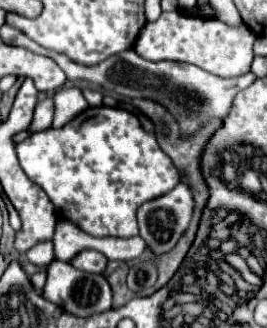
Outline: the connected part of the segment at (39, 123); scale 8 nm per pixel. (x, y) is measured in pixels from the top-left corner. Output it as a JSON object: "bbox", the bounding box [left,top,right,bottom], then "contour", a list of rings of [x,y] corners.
{"bbox":[30,97,54,131],"contour":[[[46,97],[44,101],[40,101],[34,109],[34,121],[30,125],[32,131],[44,131],[52,125],[54,119],[54,101],[52,97]]]}

